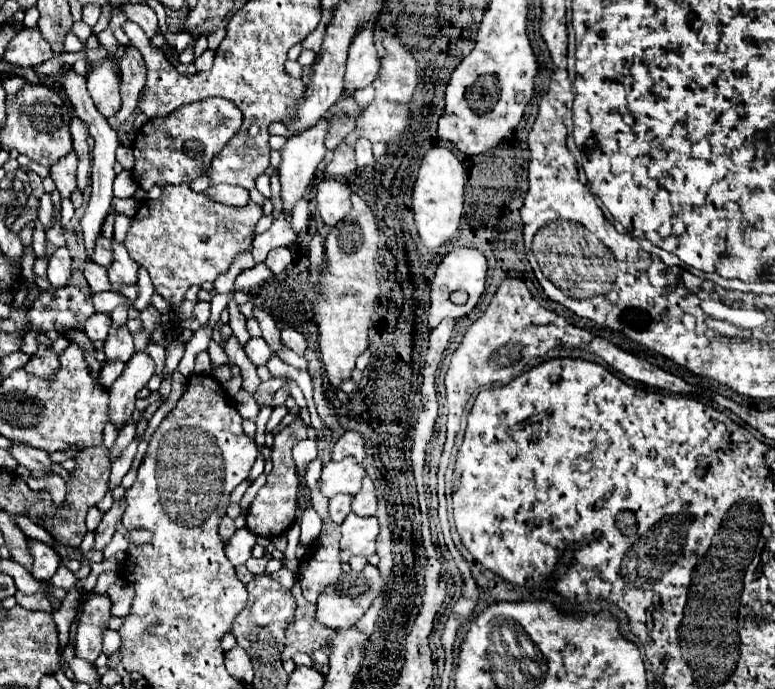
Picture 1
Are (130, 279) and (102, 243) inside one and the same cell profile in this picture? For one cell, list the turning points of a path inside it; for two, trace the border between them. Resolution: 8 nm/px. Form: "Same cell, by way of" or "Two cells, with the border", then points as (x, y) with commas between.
Two cells, with the border (107, 268), (111, 266), (112, 260), (114, 259), (114, 251), (112, 250), (112, 240)

